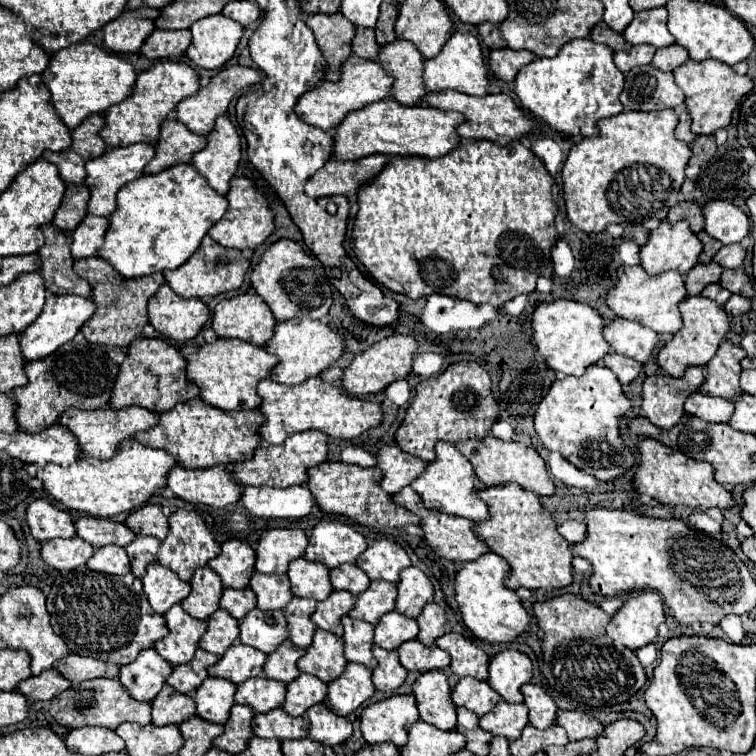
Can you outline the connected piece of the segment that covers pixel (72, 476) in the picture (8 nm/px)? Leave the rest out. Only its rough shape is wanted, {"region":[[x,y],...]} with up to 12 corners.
{"region":[[127,439],[115,459],[45,465],[67,509],[95,517],[141,507],[177,459]]}

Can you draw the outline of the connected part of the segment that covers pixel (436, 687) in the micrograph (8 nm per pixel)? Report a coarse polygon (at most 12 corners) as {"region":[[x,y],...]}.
{"region":[[443,671],[413,685],[425,723],[455,729],[457,707]]}

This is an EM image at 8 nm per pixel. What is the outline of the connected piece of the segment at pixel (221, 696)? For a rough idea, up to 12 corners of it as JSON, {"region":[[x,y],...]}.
{"region":[[205,679],[193,695],[197,715],[225,725],[237,685]]}

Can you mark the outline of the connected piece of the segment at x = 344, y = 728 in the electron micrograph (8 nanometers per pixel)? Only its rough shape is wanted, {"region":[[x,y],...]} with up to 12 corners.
{"region":[[325,703],[307,711],[309,737],[339,745],[353,733],[349,719]]}

